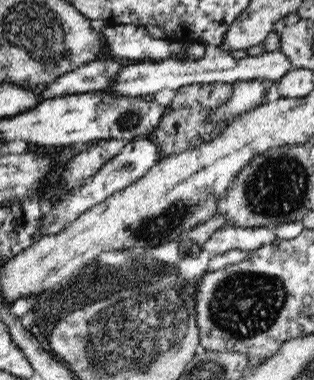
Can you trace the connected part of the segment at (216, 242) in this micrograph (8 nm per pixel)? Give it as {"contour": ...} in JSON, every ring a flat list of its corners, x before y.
{"contour":[[224,226,212,233,204,244,198,244,198,249,200,249,200,252,209,252,213,256,224,254,229,250,240,250,250,254,252,251,276,240,278,240,276,231,267,229,267,227,240,228]]}

